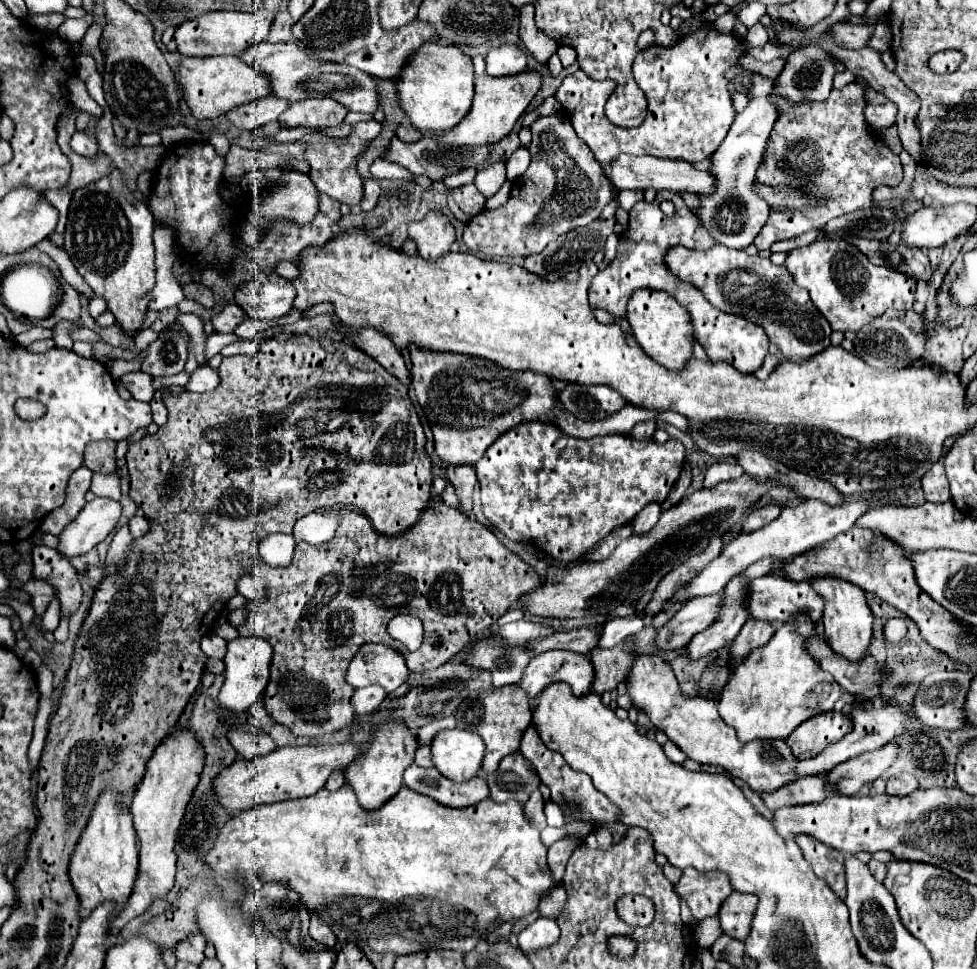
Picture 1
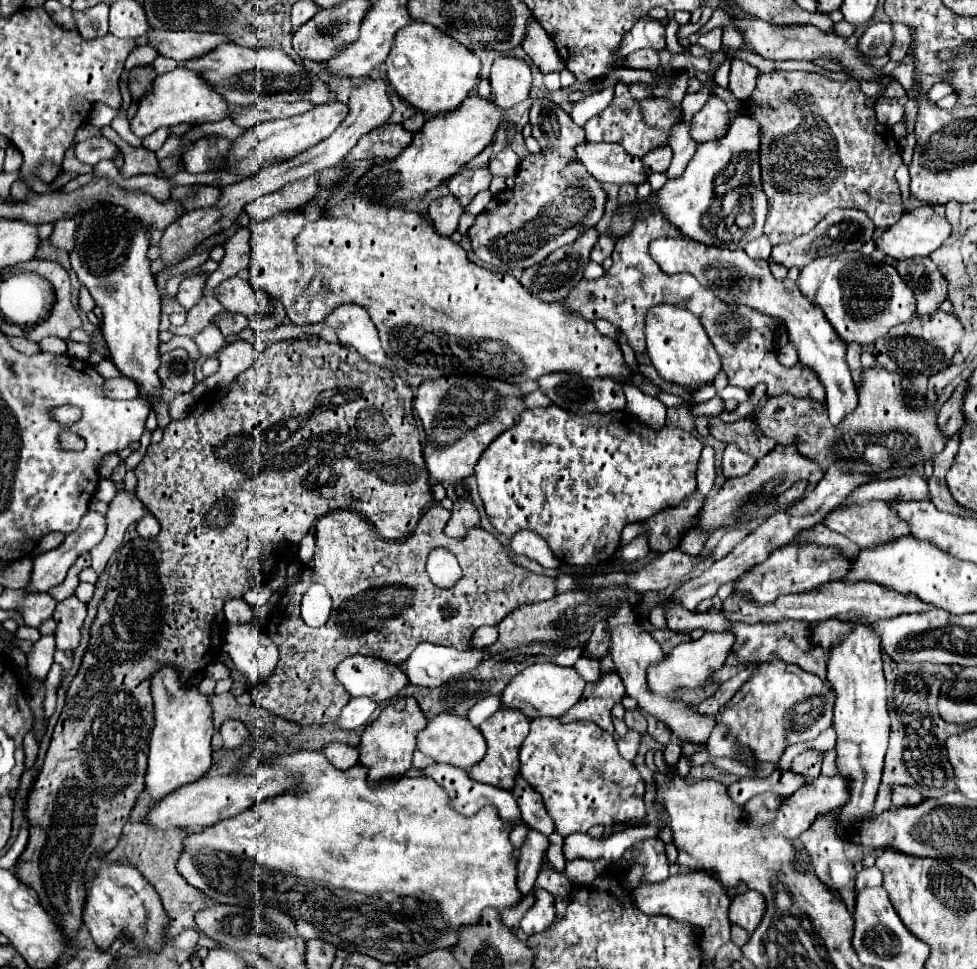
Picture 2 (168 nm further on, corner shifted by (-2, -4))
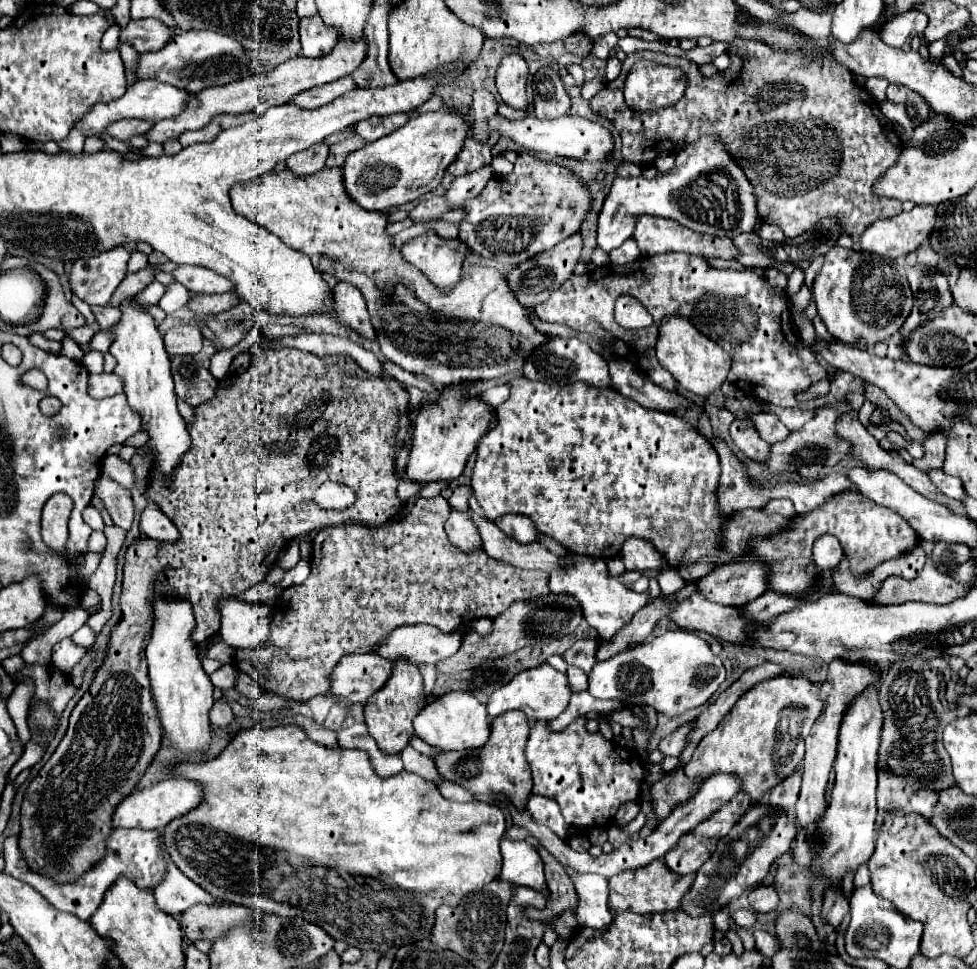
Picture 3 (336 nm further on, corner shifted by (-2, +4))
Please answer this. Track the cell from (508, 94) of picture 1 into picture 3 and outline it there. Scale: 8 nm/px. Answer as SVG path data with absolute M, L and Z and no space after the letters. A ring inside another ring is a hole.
M446 109L410 117L396 133L380 137L346 157L342 167L346 195L366 211L388 211L412 203L440 185L442 173L458 157L466 137L464 119Z

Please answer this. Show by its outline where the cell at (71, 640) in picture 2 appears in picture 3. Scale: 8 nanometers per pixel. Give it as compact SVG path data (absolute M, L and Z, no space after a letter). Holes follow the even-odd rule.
M64 639L60 643L56 643L52 647L52 663L64 671L64 673L70 673L72 667L82 659L82 655L86 653L86 649L74 645L70 639Z

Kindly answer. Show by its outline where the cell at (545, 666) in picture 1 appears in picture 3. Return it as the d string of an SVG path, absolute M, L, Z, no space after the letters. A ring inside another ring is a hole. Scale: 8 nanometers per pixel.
M540 665L540 667L534 667L534 669L526 669L526 671L520 671L510 683L506 683L504 687L496 689L490 699L488 699L488 717L494 719L506 711L512 711L512 709L518 709L522 711L528 721L552 721L554 717L558 717L568 701L572 697L572 689L568 685L568 679L564 673L556 671L554 667L550 665Z

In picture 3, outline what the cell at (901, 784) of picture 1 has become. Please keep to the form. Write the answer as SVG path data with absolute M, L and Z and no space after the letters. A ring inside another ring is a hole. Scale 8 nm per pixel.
M922 789L922 791L912 795L912 809L922 813L926 819L932 817L932 813L936 809L936 803L938 803L938 793L934 793L930 789Z

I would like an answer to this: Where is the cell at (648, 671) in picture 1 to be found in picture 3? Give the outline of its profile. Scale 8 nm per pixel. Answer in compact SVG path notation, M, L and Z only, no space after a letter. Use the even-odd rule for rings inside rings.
M566 553L566 565L554 571L556 573L550 575L550 581L548 581L550 591L572 595L582 605L582 615L588 621L588 625L600 633L600 639L614 637L626 623L630 623L634 613L648 603L648 597L646 597L648 593L636 593L624 587L618 579L610 577L606 561L600 557Z

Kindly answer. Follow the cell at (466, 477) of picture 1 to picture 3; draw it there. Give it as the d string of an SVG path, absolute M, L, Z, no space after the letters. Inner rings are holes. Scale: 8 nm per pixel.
M452 511L446 521L446 535L454 547L464 553L480 551L482 541L478 537L478 529L474 527L472 519L462 511Z

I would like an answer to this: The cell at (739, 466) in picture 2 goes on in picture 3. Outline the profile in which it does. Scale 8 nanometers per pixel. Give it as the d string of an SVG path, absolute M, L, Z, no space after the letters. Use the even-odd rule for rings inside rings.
M748 417L744 419L736 419L730 427L730 435L734 439L734 443L738 445L738 449L742 451L742 455L746 459L752 461L764 461L766 457L770 457L770 443L762 441L758 431L754 429L752 421Z

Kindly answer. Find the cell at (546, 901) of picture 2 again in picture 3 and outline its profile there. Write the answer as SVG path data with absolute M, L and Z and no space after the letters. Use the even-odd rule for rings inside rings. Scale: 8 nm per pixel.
M502 839L502 869L498 879L508 879L510 883L520 883L542 893L548 891L544 881L544 867L538 849L526 841Z

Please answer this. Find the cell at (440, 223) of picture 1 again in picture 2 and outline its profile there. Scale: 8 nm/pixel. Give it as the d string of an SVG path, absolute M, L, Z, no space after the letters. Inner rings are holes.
M452 195L434 199L428 207L432 225L434 225L436 233L442 237L450 237L458 229L458 219L462 213L464 213L464 209L458 205L458 201Z

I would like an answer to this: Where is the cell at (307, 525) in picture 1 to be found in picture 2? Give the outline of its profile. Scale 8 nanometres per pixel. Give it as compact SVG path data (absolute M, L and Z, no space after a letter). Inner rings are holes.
M308 533L308 535L298 543L298 557L300 557L302 563L306 563L306 561L312 557L314 545L316 545L316 541L314 541L314 535L312 535L312 533Z

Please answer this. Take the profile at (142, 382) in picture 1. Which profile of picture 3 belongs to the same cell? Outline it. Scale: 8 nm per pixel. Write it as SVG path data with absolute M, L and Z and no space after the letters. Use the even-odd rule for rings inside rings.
M100 373L100 375L90 375L88 379L88 393L94 399L104 399L122 393L122 379L114 373Z

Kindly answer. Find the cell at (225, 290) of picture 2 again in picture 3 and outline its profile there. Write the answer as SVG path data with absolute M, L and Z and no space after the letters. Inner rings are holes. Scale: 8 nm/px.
M178 265L172 271L172 277L192 293L226 293L226 291L234 291L234 285L226 277L214 273L206 267L202 269L202 267L194 267L194 265Z

